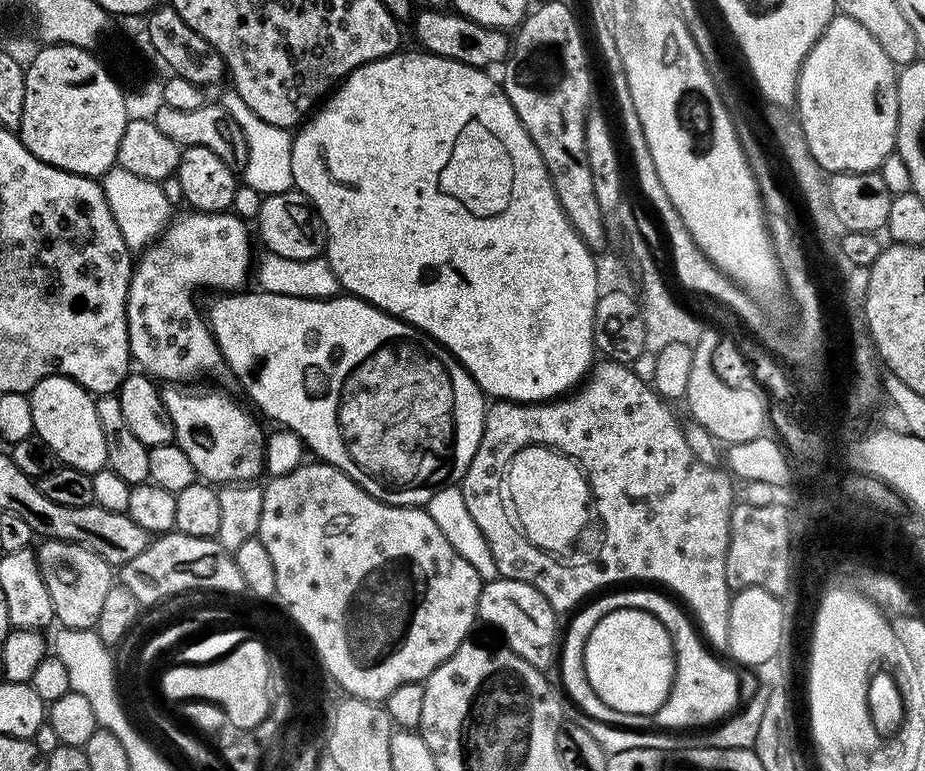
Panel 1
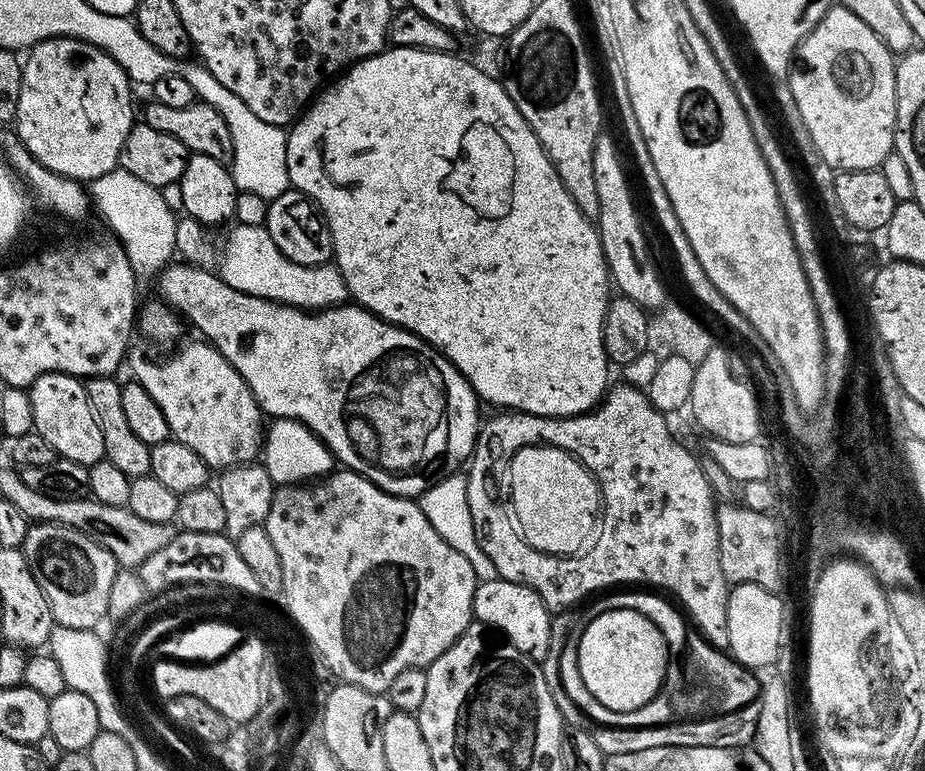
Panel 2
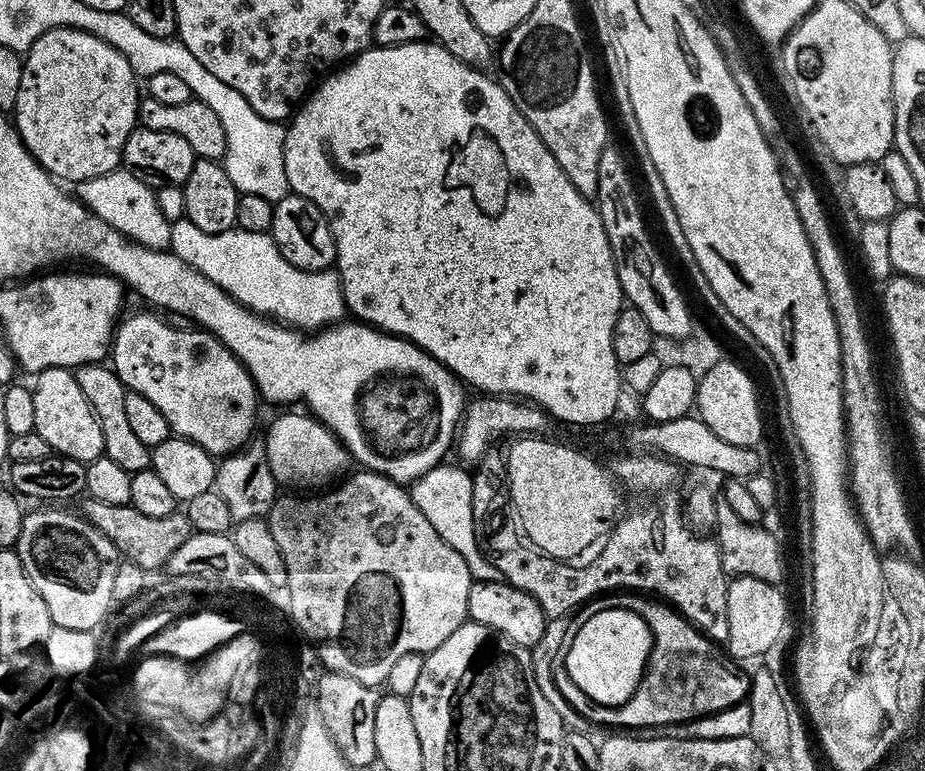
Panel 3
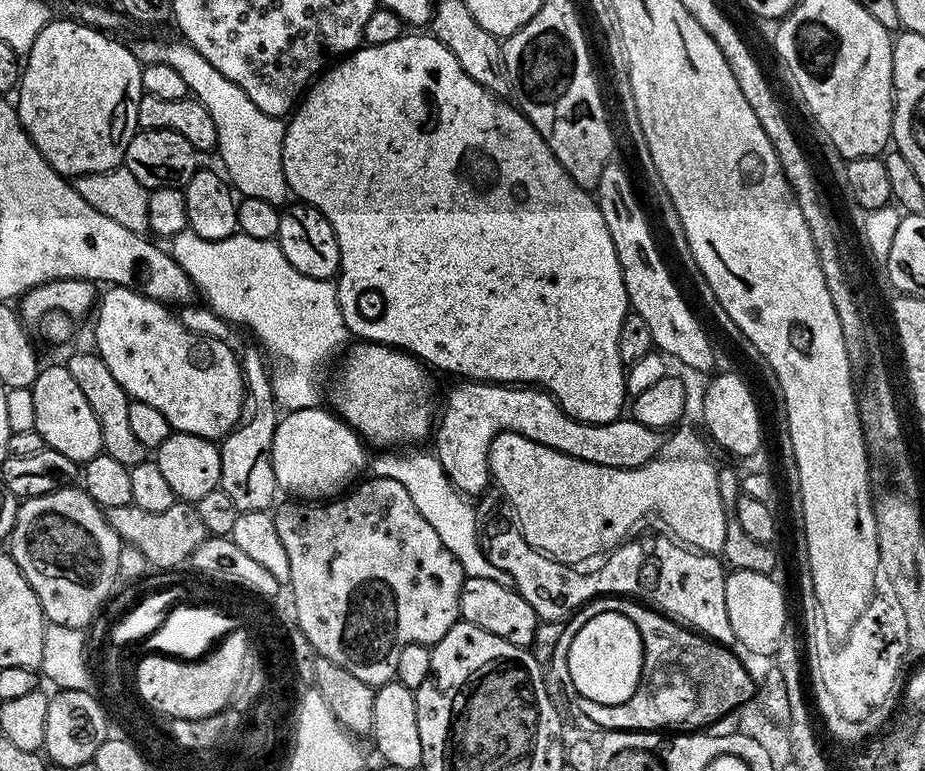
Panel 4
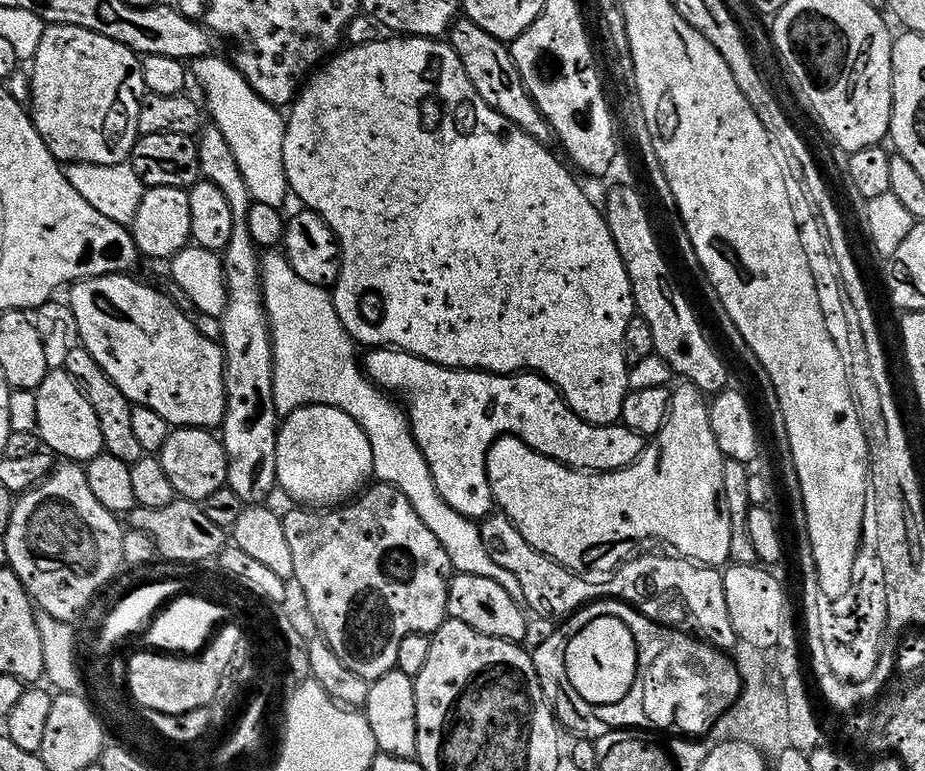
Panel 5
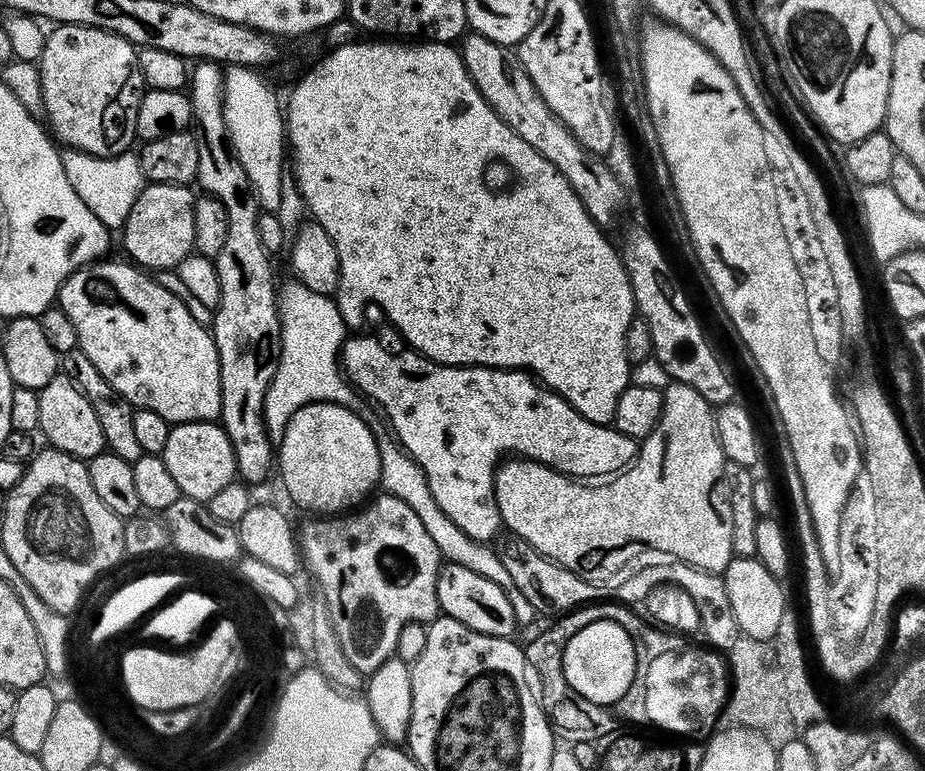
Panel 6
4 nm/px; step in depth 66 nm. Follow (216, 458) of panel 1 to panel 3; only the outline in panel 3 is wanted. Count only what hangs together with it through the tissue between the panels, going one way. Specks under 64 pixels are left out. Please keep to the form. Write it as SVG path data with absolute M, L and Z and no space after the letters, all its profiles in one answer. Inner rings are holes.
M152 310L144 311L148 312L136 312L133 316L125 315L117 323L112 338L110 364L116 369L124 387L129 392L137 392L142 394L142 398L154 402L154 406L158 406L162 418L166 418L169 429L175 435L193 440L211 456L223 458L239 452L253 439L252 431L256 428L258 393L252 376L217 336L203 330L193 330L191 327L171 328L163 320L165 319L163 315Z

